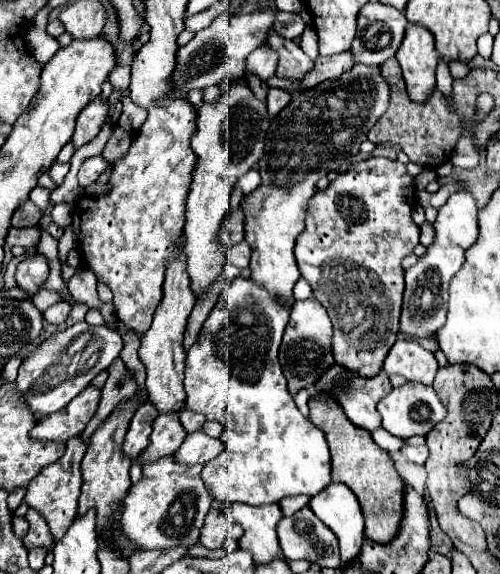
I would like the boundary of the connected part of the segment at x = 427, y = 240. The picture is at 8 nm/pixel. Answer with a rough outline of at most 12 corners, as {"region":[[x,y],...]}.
{"region":[[423,223],[420,227],[419,242],[424,247],[434,243],[432,223]]}

